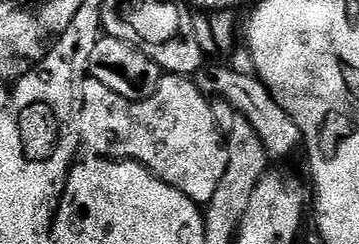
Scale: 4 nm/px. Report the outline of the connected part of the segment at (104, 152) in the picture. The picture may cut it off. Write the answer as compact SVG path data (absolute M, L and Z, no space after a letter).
M164 75L159 84L159 89L149 99L144 101L130 101L125 99L125 95L117 95L117 91L109 91L109 87L105 87L105 83L97 83L97 79L88 76L83 82L83 106L81 107L81 115L79 116L79 139L84 150L88 149L88 154L94 155L99 159L114 159L116 161L137 161L140 165L144 165L147 170L154 175L160 177L165 183L169 183L173 187L177 187L177 191L181 191L189 199L193 199L195 204L203 207L208 201L213 199L213 191L217 191L217 187L221 183L221 175L225 175L225 167L227 166L227 150L225 148L224 134L220 133L217 123L214 122L213 111L211 110L212 102L209 100L208 94L199 90L199 86L195 84L190 76L175 77L179 75Z

